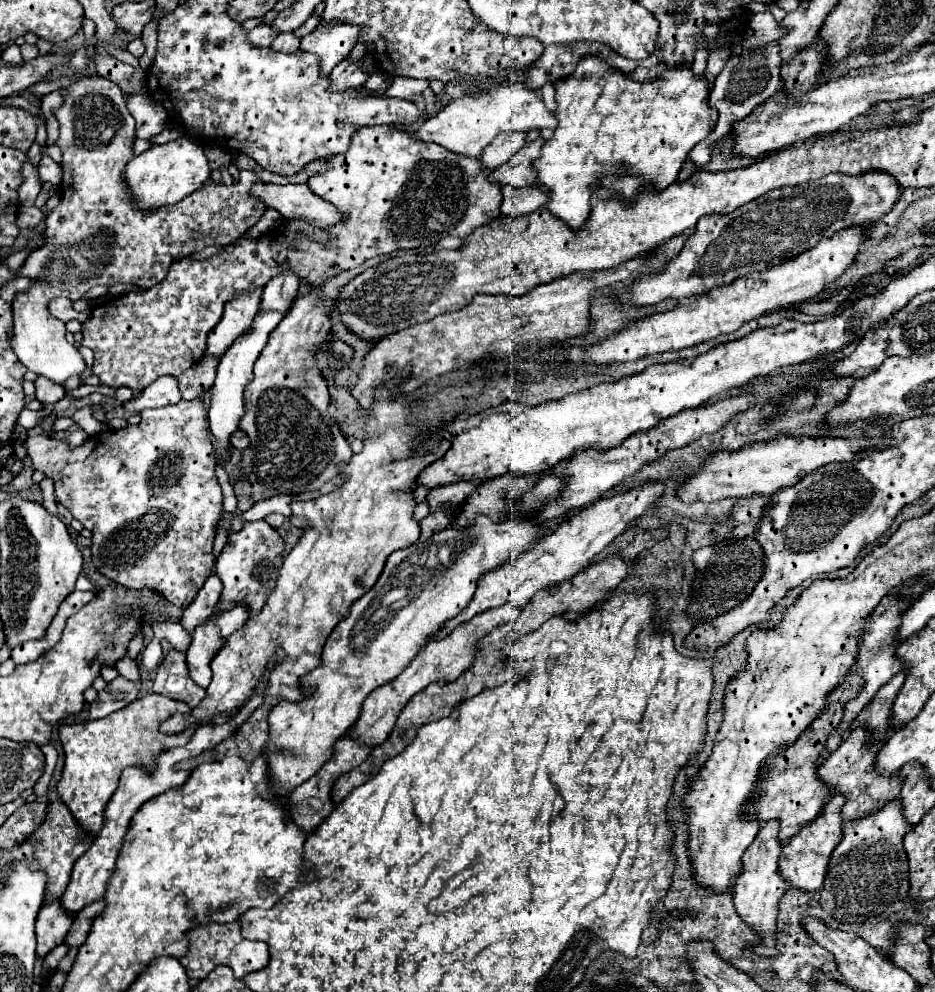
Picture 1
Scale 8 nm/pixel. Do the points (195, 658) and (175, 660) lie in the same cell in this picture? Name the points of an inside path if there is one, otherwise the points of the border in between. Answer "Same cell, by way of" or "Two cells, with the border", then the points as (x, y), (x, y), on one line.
Two cells, with the border (186, 652), (186, 665), (188, 668), (188, 675), (192, 678), (192, 681), (198, 687), (201, 687), (202, 689), (206, 690)

